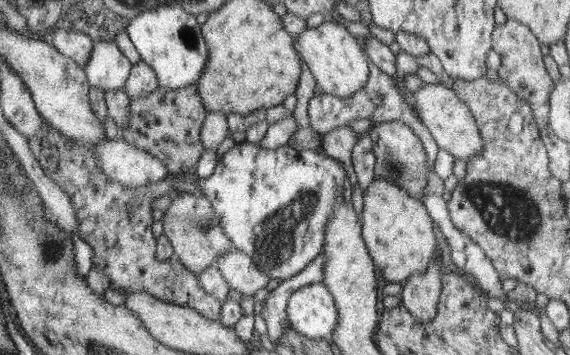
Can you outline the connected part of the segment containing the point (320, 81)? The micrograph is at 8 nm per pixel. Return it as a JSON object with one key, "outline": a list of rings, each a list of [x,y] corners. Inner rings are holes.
{"outline":[[[324,21],[317,27],[298,33],[295,41],[299,45],[299,57],[305,62],[305,67],[309,69],[322,94],[349,99],[365,87],[369,73],[368,59],[361,46],[357,45],[356,39],[349,33],[348,26],[338,21]]]}

